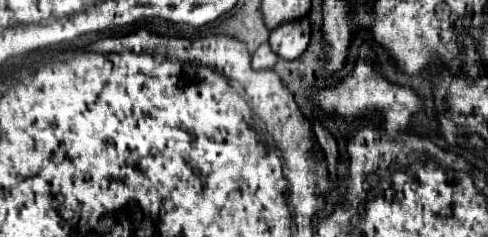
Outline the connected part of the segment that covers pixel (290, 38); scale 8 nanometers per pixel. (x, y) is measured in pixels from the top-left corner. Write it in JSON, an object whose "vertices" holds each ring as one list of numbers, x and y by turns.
{"vertices":[[308,18,298,20,298,24,282,24,282,28,270,32,270,48,284,60,296,60,308,46,310,22]]}

